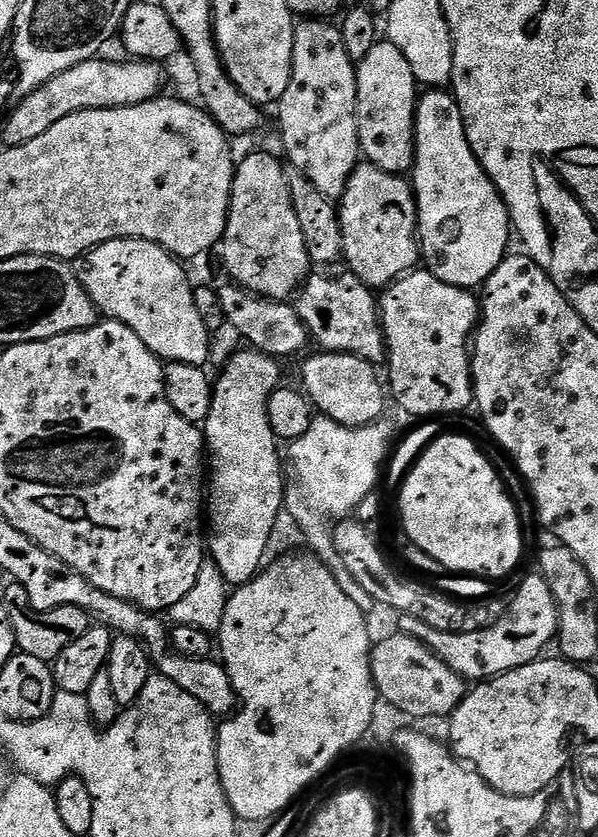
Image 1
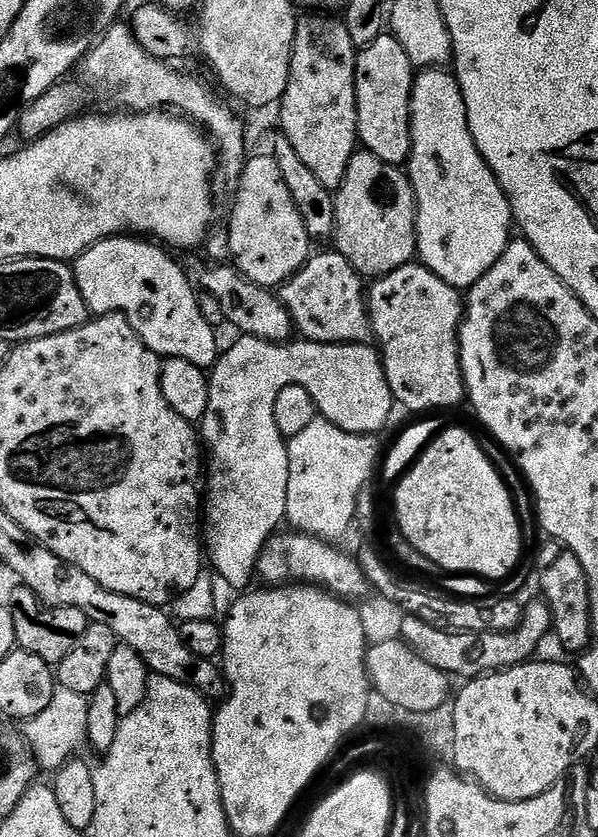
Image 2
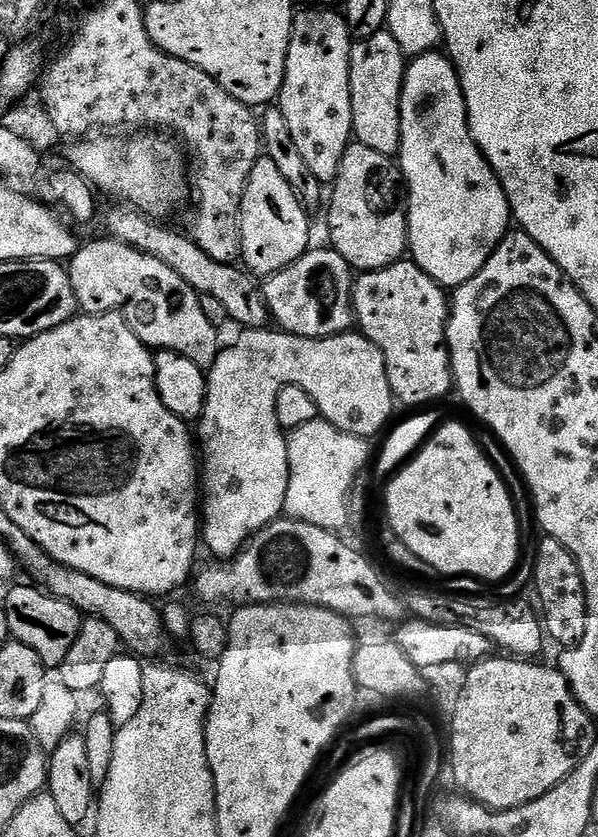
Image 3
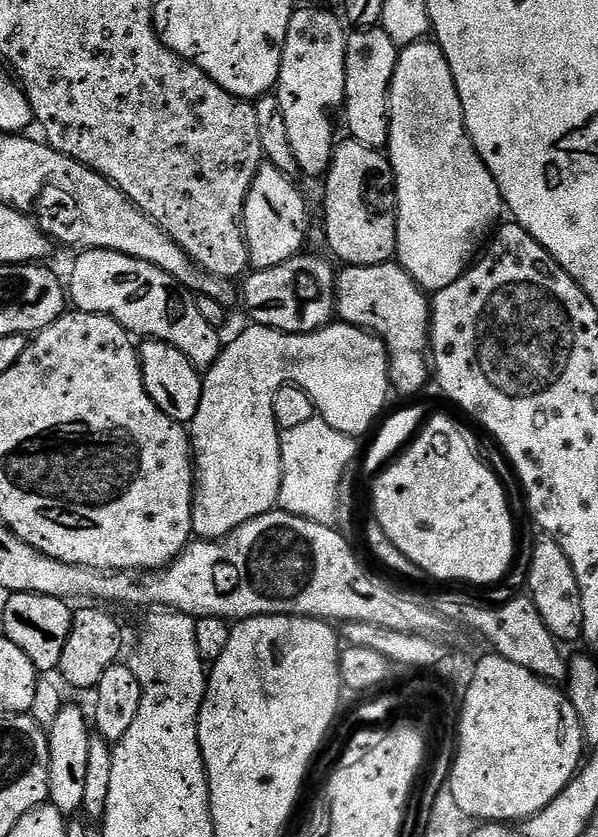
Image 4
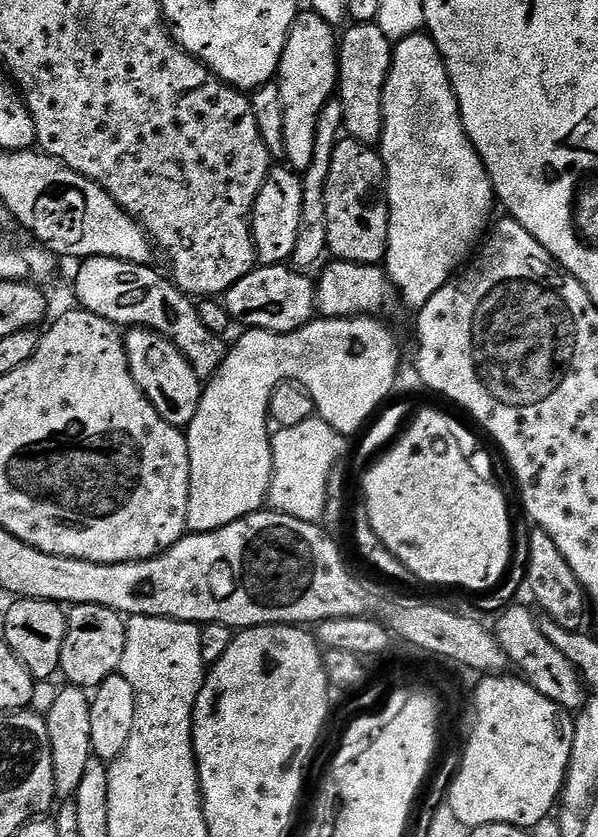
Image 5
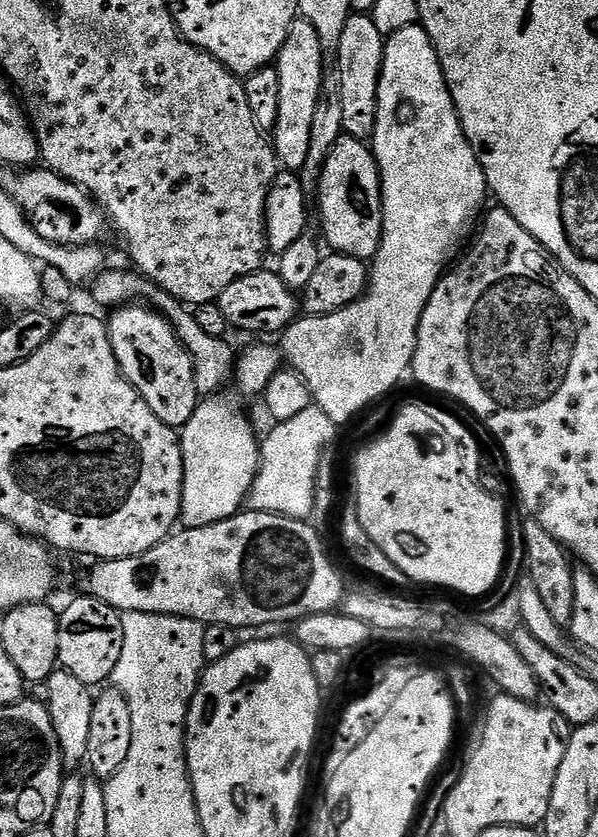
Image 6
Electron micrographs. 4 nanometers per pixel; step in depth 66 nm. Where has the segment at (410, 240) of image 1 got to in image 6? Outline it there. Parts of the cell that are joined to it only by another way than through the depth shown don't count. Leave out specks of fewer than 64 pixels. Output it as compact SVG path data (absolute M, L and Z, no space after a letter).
M344 136L336 143L334 150L330 150L320 179L319 200L320 224L324 227L324 236L322 232L323 243L327 247L329 244L332 247L329 249L333 253L371 262L378 254L378 246L382 242L384 203L382 202L382 190L380 189L380 167L371 147L365 141L356 140L352 136Z

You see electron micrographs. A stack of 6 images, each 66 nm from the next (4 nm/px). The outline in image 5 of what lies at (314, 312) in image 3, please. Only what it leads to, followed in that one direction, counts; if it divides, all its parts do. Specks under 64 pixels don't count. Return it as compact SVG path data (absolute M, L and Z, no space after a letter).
M287 263L257 266L252 269L250 274L246 274L246 278L238 278L238 282L234 282L234 286L230 286L230 290L223 293L224 309L237 325L244 324L240 326L245 329L257 328L267 332L293 332L302 326L311 324L317 315L316 286L313 277L308 276L311 275L297 270Z

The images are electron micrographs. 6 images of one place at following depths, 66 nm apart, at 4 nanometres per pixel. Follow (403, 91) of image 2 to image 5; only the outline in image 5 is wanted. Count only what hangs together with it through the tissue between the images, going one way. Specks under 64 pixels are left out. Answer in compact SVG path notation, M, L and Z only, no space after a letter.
M375 22L370 24L353 23L352 28L345 27L338 40L338 55L340 58L340 79L338 81L338 99L342 102L344 115L344 132L359 144L369 146L379 145L384 129L384 87L386 78L392 69L393 41L382 34Z

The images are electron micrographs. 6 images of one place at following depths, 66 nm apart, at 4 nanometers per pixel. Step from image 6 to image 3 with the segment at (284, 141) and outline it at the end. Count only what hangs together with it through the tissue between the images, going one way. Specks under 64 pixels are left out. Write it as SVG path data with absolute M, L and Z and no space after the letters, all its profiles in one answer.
M308 8L293 15L278 107L282 114L286 114L290 134L310 174L322 182L335 181L340 173L342 154L346 154L348 145L354 140L350 102L350 54L353 43L352 31L339 11Z

